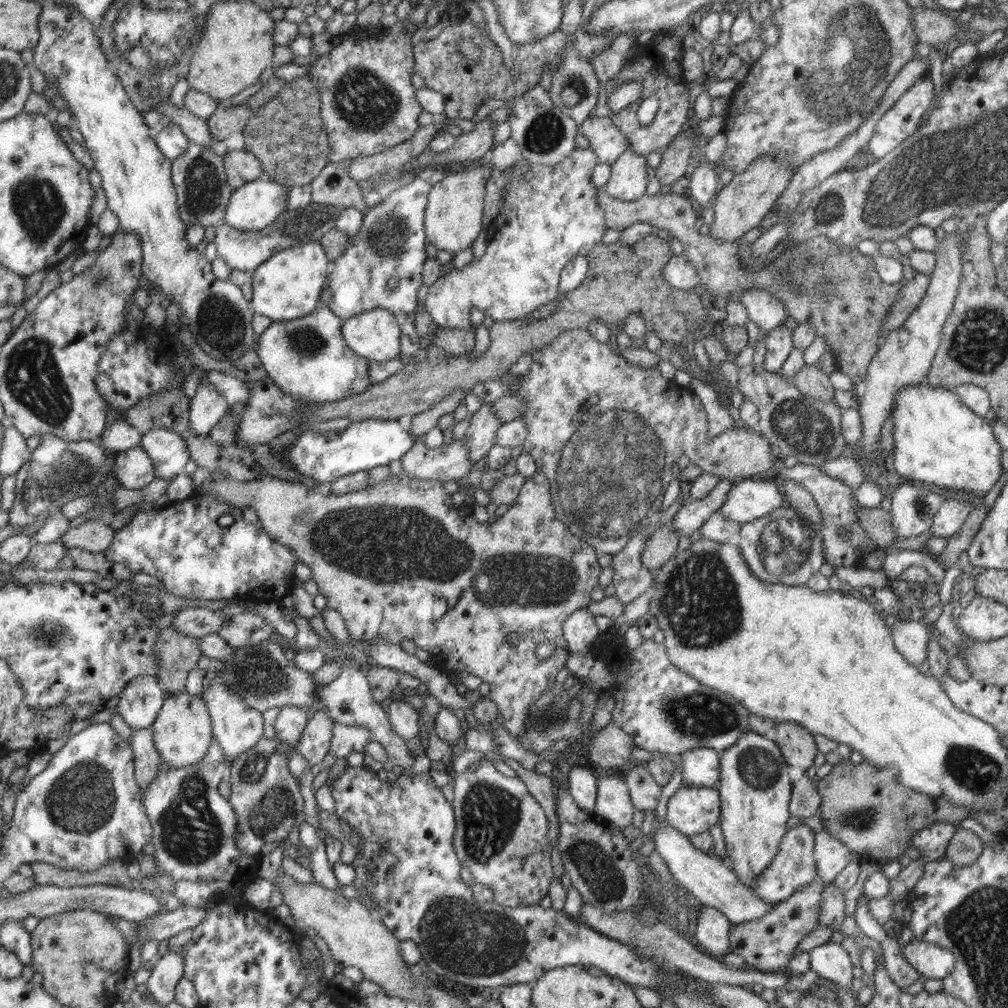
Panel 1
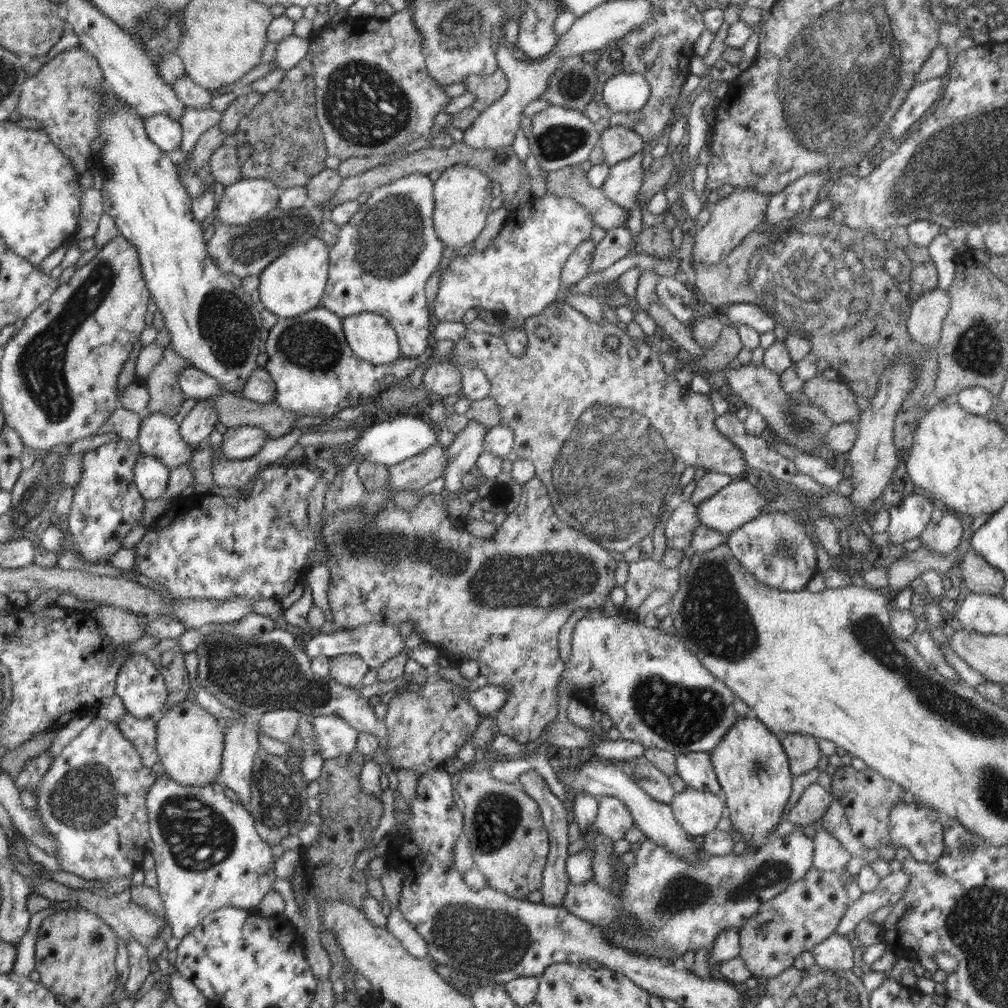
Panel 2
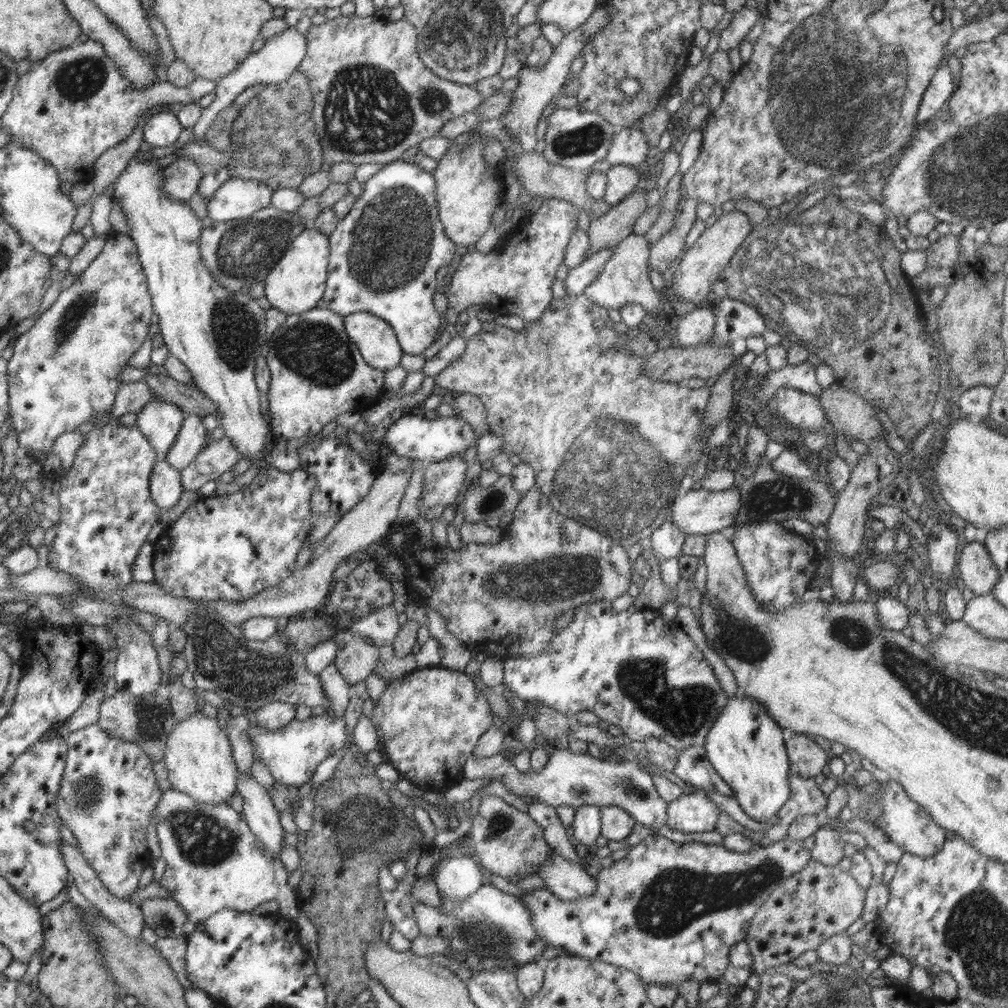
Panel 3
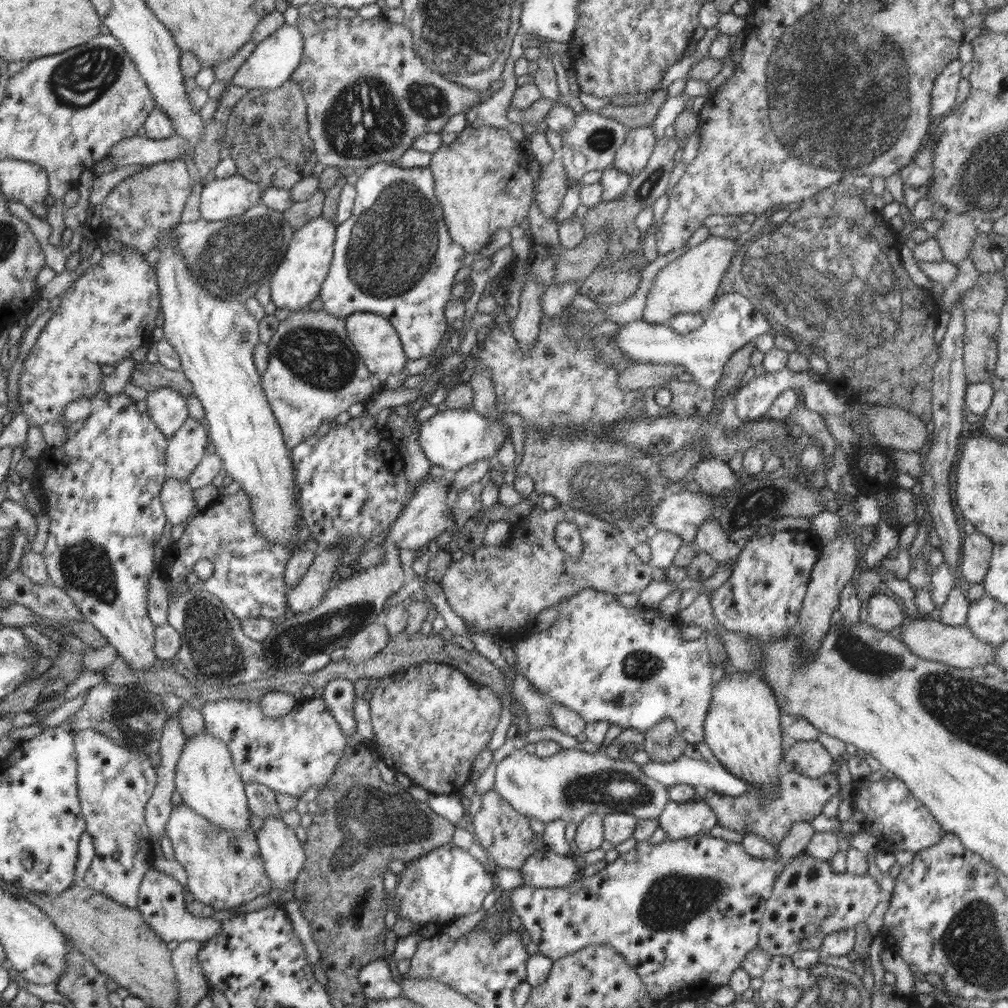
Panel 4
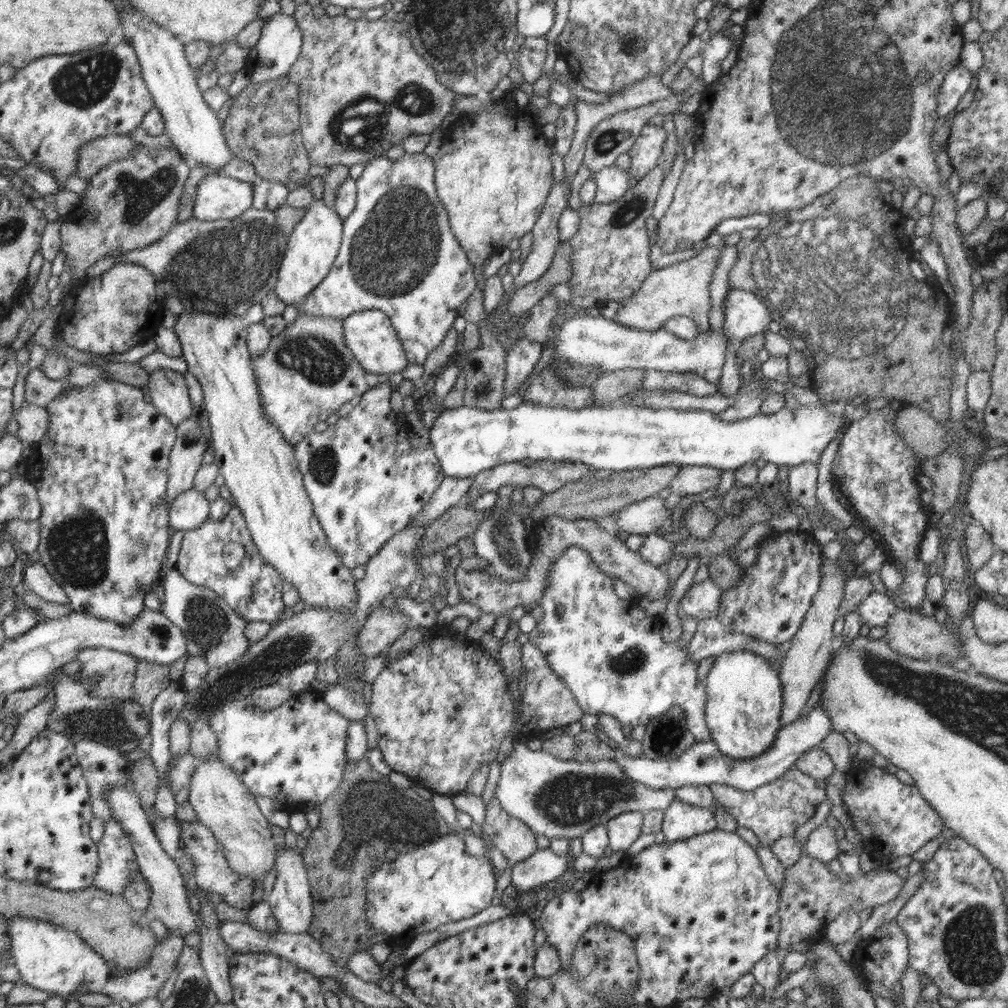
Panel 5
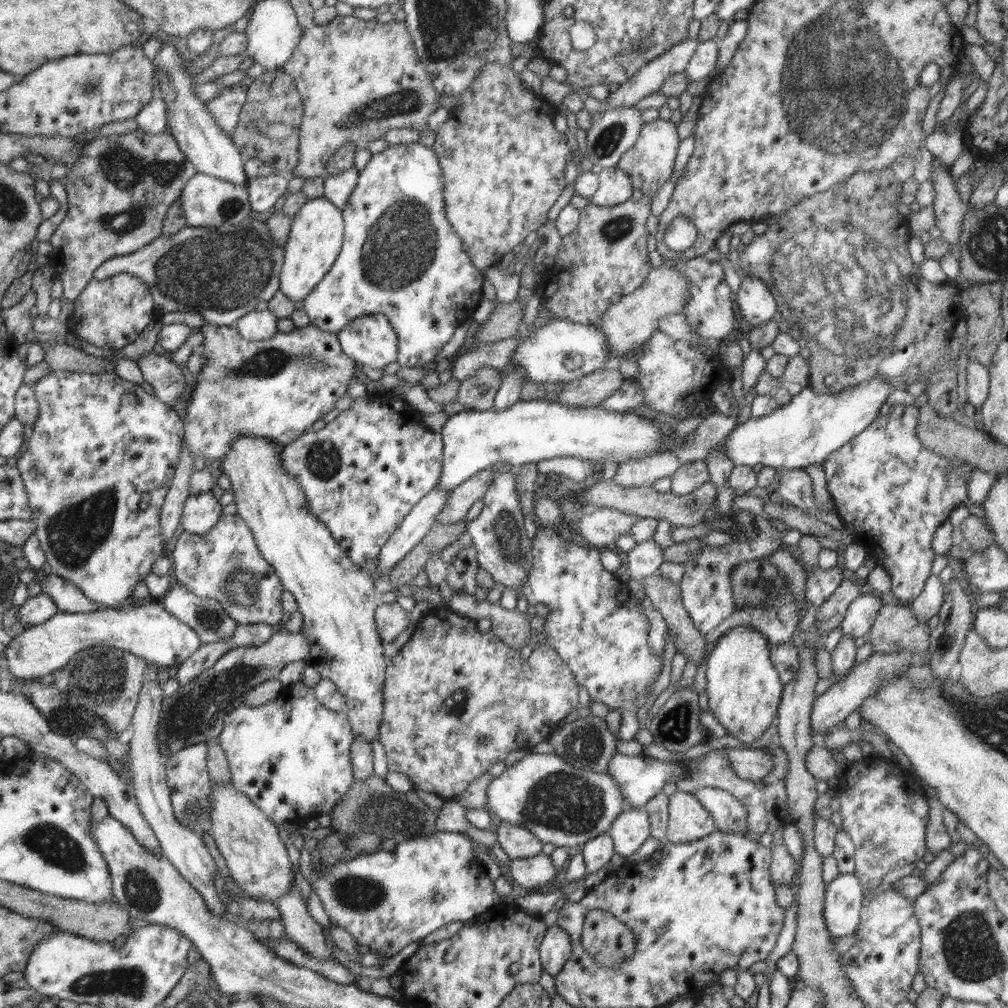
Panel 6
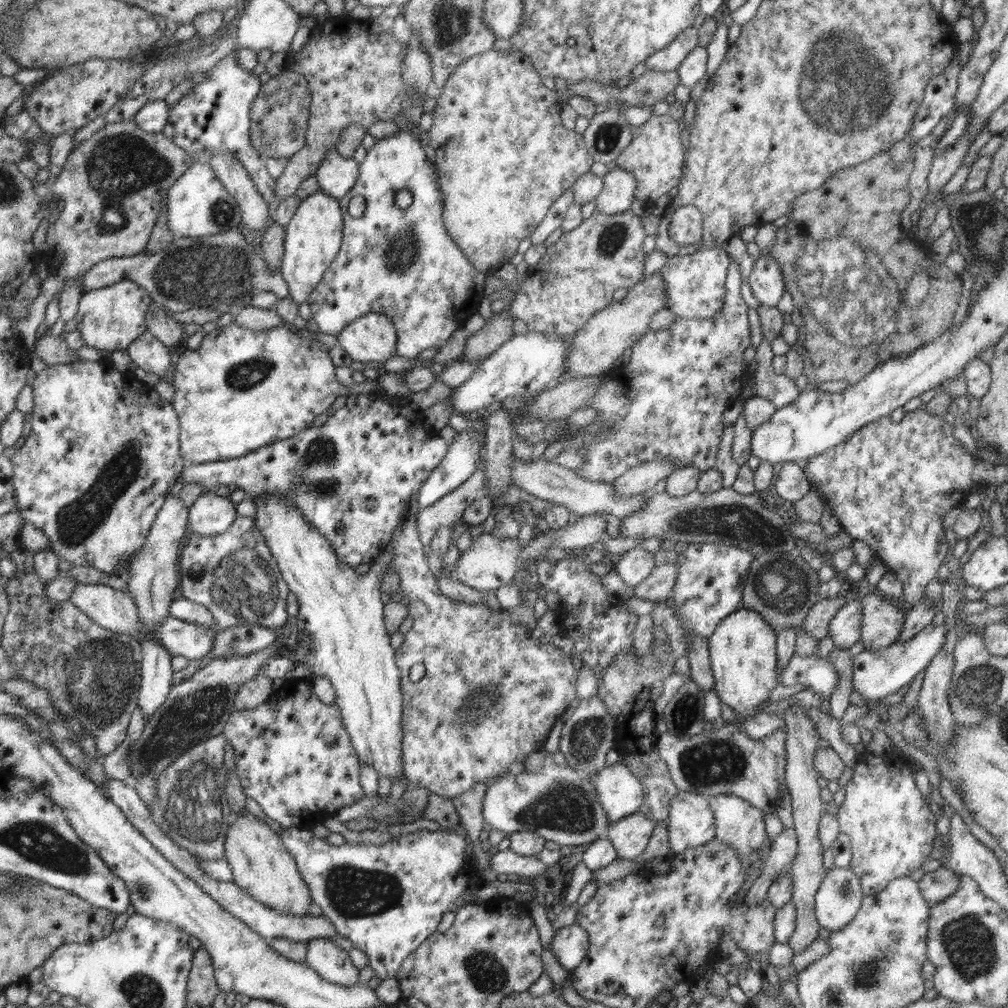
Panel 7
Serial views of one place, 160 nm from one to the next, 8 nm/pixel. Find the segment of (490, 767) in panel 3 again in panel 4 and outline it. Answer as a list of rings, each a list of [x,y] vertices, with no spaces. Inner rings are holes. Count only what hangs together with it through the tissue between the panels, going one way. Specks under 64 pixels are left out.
[[[560,749],[556,754],[540,758],[536,754],[527,753],[526,750],[509,750],[495,768],[495,783],[493,789],[516,812],[527,819],[535,818],[544,824],[554,820],[562,820],[565,824],[573,822],[578,826],[588,814],[608,815],[618,812],[632,814],[640,819],[658,820],[662,810],[665,810],[669,801],[666,786],[645,775],[640,765],[632,760],[618,760],[608,757],[605,752],[592,753],[578,749]]]

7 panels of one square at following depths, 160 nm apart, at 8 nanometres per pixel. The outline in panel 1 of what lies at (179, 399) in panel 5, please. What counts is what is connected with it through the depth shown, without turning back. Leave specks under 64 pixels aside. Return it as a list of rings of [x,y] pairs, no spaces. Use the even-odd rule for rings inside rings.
[[[147,430],[139,446],[152,459],[157,479],[171,480],[184,472],[186,462],[191,460],[186,441],[173,430]]]

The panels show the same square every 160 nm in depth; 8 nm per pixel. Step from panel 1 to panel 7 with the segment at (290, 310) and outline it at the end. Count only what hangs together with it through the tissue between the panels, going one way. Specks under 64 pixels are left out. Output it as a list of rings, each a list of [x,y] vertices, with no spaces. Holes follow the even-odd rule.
[[[321,190],[301,199],[297,211],[290,219],[290,222],[285,226],[284,238],[285,253],[279,271],[288,285],[288,296],[292,297],[294,302],[302,304],[302,302],[308,302],[310,293],[322,280],[325,270],[329,268],[340,250],[343,239],[343,218],[339,201],[323,193]]]

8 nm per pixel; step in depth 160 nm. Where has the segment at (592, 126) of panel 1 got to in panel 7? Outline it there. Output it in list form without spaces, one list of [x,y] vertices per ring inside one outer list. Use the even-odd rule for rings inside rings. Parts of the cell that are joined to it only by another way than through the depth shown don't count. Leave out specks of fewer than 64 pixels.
[[[668,113],[652,115],[644,124],[633,127],[632,141],[616,159],[615,166],[627,170],[636,179],[635,198],[641,200],[644,206],[652,206],[655,200],[663,194],[668,194],[674,186],[678,186],[683,173],[685,147],[680,140],[680,122],[674,120]]]

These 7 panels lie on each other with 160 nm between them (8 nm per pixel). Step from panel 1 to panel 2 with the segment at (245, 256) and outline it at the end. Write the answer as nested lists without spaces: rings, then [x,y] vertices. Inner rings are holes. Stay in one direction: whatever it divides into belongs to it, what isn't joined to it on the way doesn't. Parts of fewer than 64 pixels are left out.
[[[302,206],[290,210],[276,207],[259,220],[244,225],[227,225],[219,222],[206,244],[207,251],[212,262],[216,260],[216,266],[226,277],[228,272],[240,278],[259,275],[270,262],[282,256],[289,248],[308,240],[311,236],[314,237],[319,224],[326,218],[320,206]]]

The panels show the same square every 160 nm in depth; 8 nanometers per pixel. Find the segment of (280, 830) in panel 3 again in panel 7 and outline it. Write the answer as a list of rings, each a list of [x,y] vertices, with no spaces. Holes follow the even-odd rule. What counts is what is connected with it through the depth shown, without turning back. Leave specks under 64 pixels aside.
[[[313,938],[306,941],[306,965],[324,980],[340,986],[360,985],[360,970],[352,965],[349,952],[328,939]]]

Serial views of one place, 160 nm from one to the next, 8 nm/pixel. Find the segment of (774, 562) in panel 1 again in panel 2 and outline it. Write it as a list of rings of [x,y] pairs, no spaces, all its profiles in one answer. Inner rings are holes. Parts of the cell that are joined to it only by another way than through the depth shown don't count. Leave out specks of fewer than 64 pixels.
[[[762,513],[754,520],[745,522],[740,528],[729,533],[726,544],[729,546],[733,557],[763,585],[786,592],[804,590],[807,582],[818,572],[818,565],[815,551],[816,543],[812,542],[812,537],[806,533],[798,521],[798,518],[786,513]]]

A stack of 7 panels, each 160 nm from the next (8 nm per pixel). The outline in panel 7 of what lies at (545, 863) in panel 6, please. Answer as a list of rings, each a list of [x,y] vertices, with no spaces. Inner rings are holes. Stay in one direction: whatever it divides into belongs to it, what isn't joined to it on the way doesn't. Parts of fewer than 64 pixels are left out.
[[[509,849],[502,852],[493,850],[490,864],[496,875],[506,875],[506,881],[508,879],[526,880],[540,877],[547,870],[547,866],[542,864],[537,856],[522,857]]]

